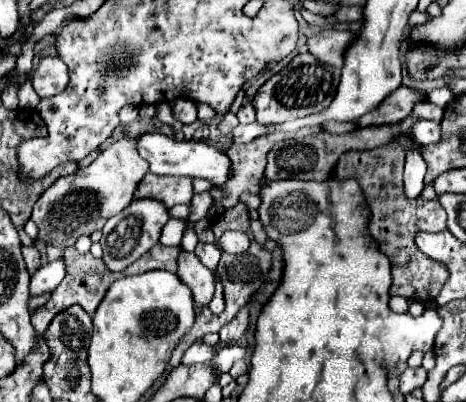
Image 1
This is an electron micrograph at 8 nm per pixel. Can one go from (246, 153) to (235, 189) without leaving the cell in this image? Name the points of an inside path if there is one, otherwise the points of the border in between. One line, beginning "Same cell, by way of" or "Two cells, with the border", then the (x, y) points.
Same cell, by way of (244, 171)

